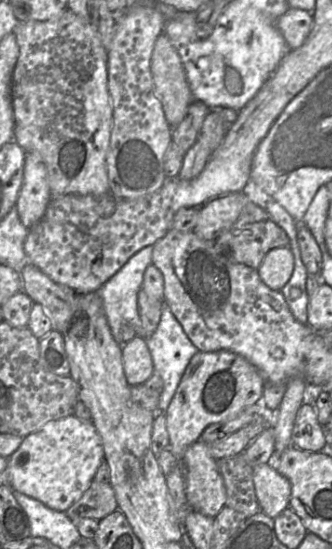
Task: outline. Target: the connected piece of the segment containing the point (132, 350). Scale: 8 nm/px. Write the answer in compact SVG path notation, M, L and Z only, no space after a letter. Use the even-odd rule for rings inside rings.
M135 335L122 345L123 370L130 386L143 384L153 373L150 352L143 338Z

